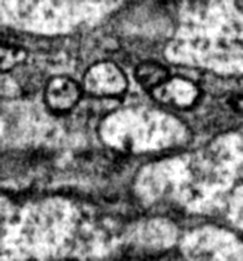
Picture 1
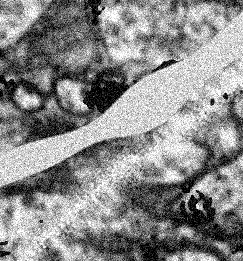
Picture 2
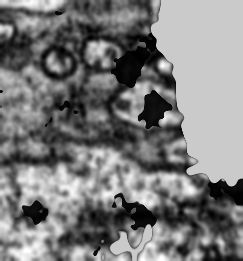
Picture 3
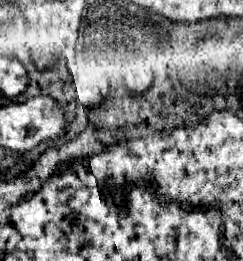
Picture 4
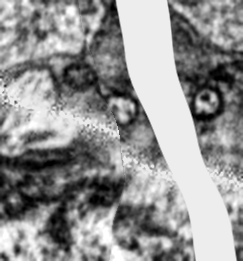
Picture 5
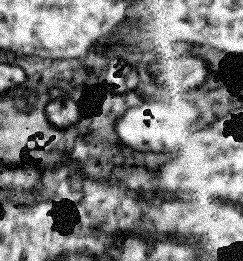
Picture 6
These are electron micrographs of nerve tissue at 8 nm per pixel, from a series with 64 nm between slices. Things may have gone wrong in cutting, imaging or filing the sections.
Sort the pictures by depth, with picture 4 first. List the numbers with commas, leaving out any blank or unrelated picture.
4, 5, 2, 3, 6, 1

